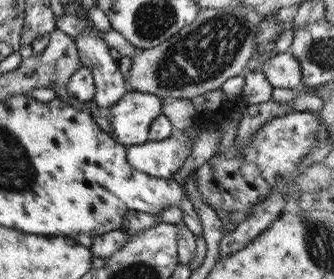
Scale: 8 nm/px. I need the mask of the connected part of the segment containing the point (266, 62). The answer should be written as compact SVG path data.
M287 51L261 59L259 71L273 88L300 88L301 70L297 59Z

